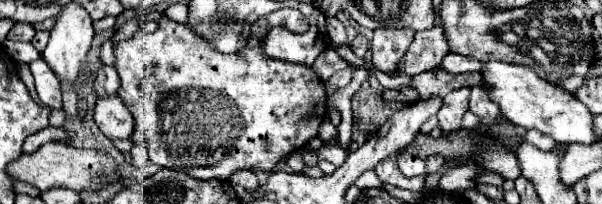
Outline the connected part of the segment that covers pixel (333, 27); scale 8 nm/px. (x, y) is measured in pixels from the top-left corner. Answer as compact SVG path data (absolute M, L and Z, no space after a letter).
M336 16L326 18L326 28L328 28L328 36L334 44L344 44L346 42L346 30Z

